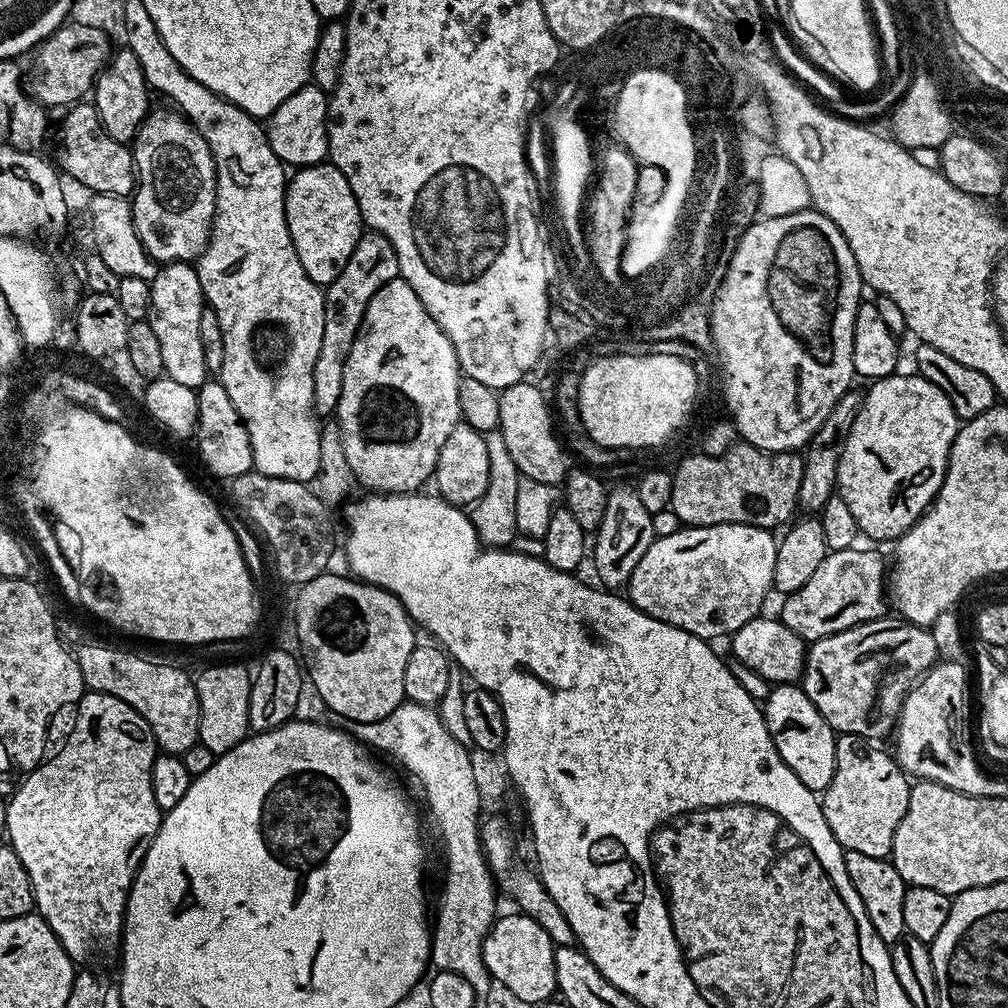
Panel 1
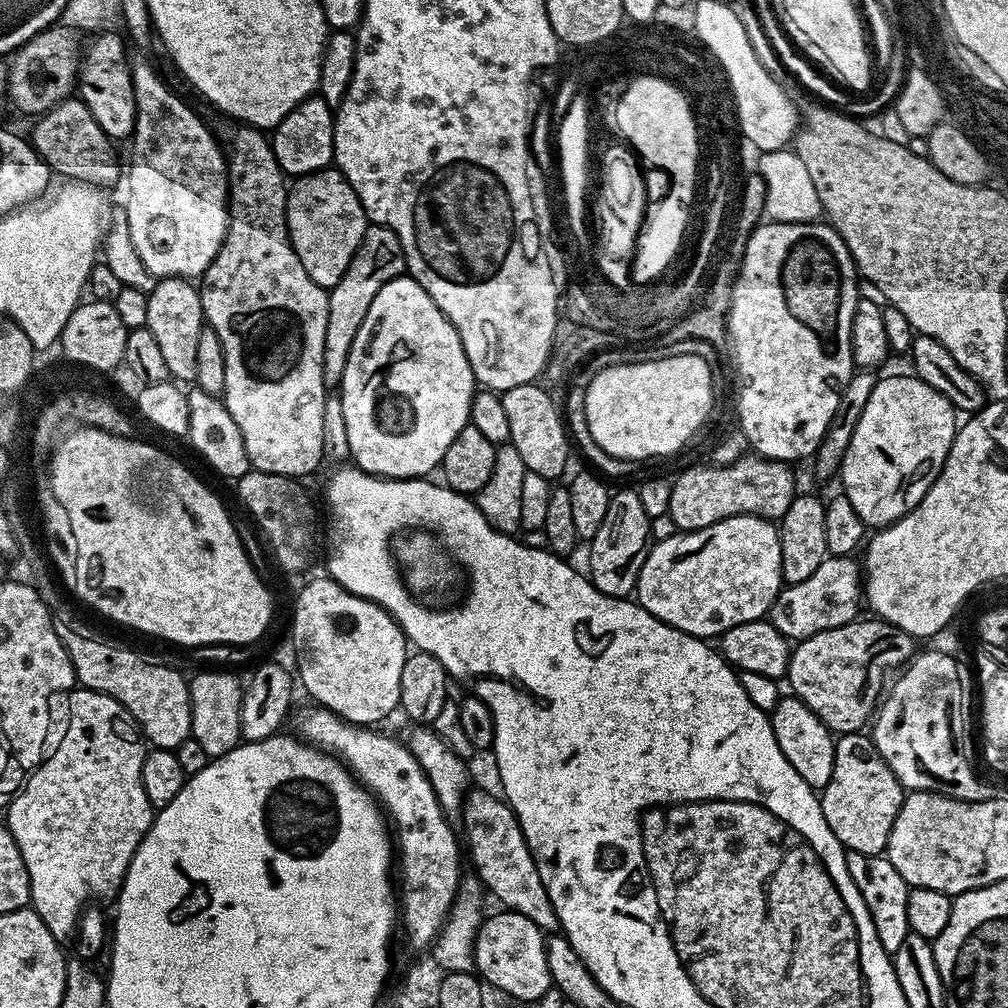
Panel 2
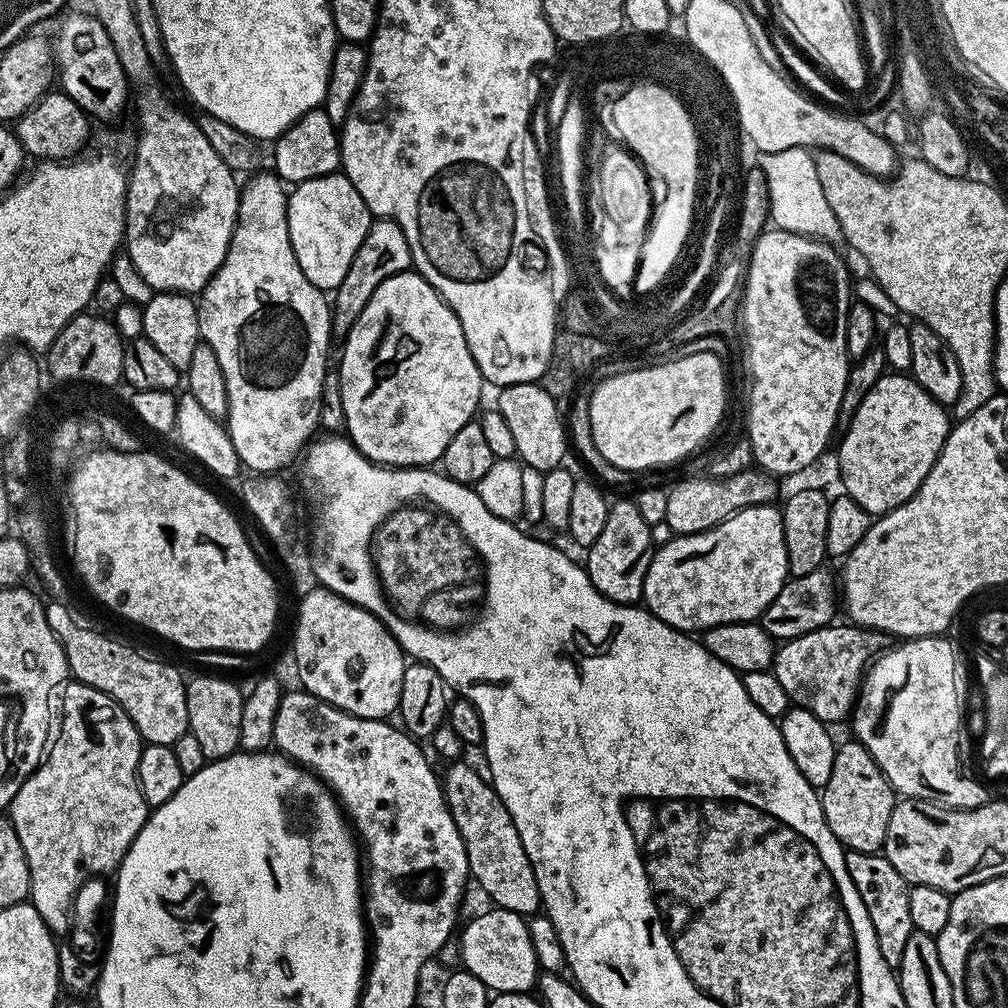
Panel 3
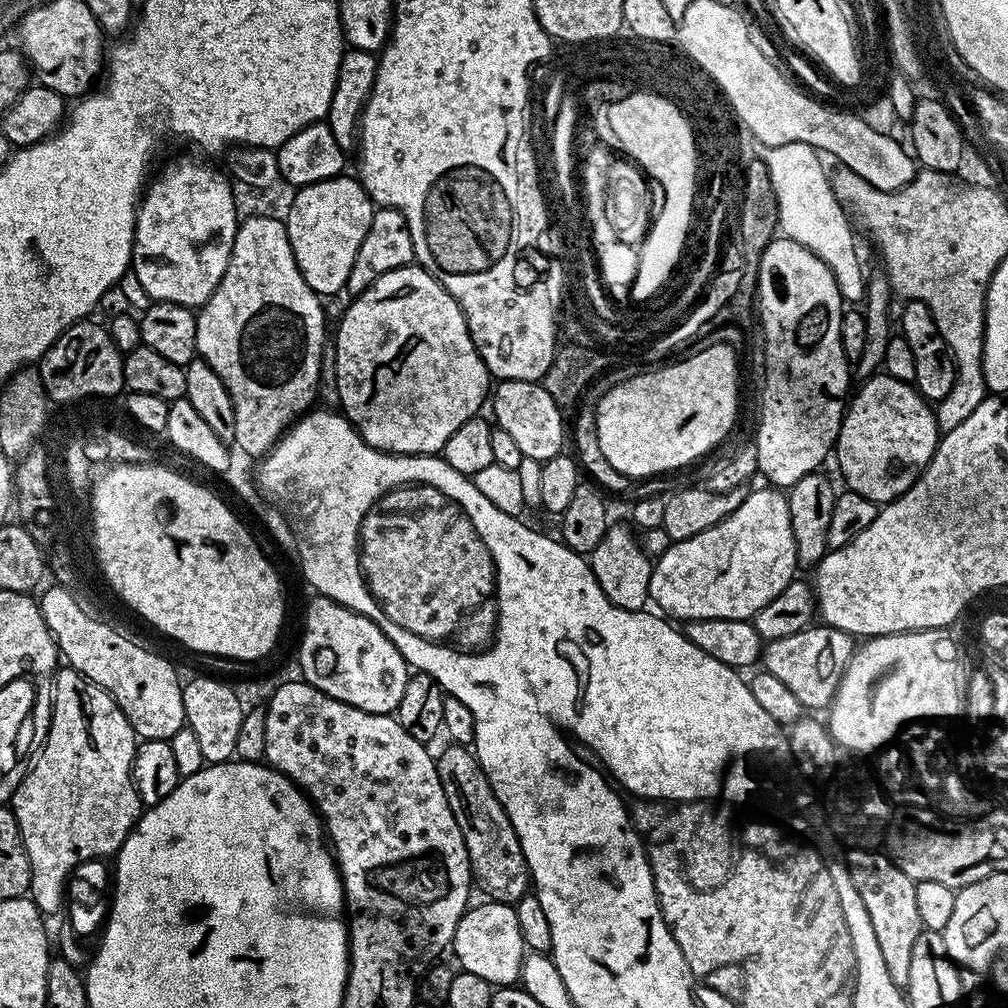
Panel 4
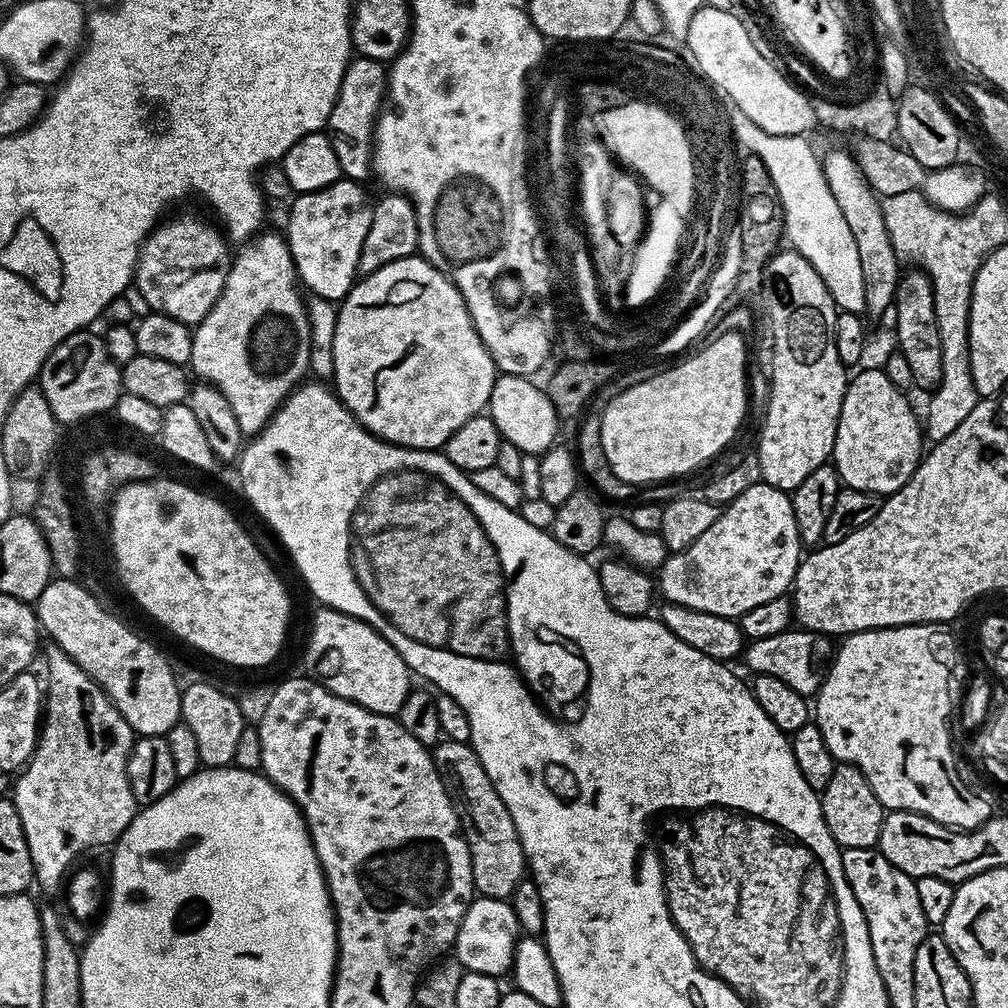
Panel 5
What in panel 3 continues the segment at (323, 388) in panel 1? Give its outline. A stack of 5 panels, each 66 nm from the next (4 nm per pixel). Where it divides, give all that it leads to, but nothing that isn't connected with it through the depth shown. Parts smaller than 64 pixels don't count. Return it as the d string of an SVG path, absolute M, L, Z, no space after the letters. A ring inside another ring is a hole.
M373 219L366 238L362 238L362 246L358 246L358 254L354 254L354 262L350 262L350 270L346 270L346 278L342 278L331 297L333 337L343 338L348 335L354 322L358 322L358 314L366 310L370 294L374 294L374 290L378 290L378 286L382 286L386 278L411 268L412 255L410 245L406 242L406 234L402 234L402 230L392 220Z

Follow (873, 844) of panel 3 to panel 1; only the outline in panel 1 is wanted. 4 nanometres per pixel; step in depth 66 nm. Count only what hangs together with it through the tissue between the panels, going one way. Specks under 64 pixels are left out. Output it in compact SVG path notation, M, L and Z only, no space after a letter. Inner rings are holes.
M862 736L836 737L836 769L830 786L822 793L822 807L826 826L834 834L841 848L870 854L883 860L891 857L894 830L906 814L910 802L910 780L903 768L880 748Z

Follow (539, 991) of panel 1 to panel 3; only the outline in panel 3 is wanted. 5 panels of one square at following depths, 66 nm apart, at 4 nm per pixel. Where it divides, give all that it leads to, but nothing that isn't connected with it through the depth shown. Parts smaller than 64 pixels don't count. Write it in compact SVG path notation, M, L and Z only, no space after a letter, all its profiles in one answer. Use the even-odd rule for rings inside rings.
M489 907L489 912L480 912L459 933L458 960L463 971L474 974L493 993L522 992L537 983L538 961L531 934L528 930L528 920L517 912L505 908Z

